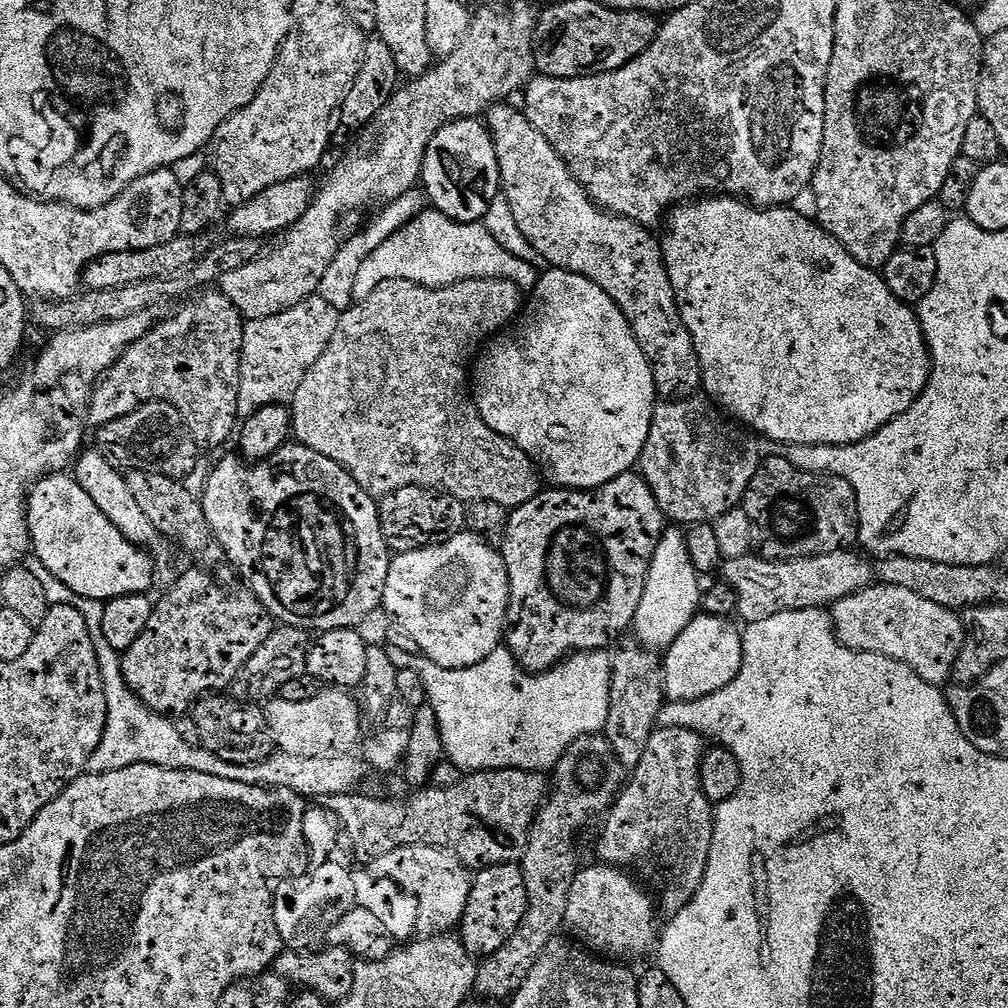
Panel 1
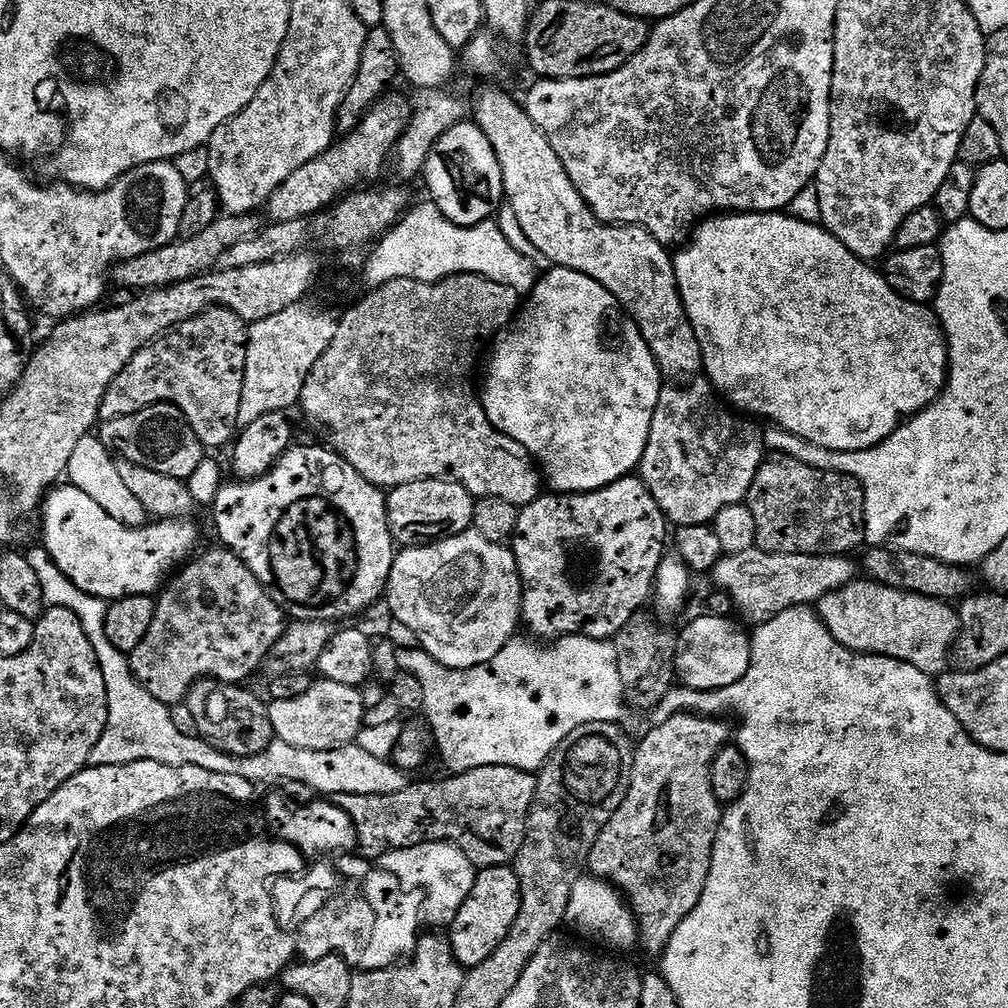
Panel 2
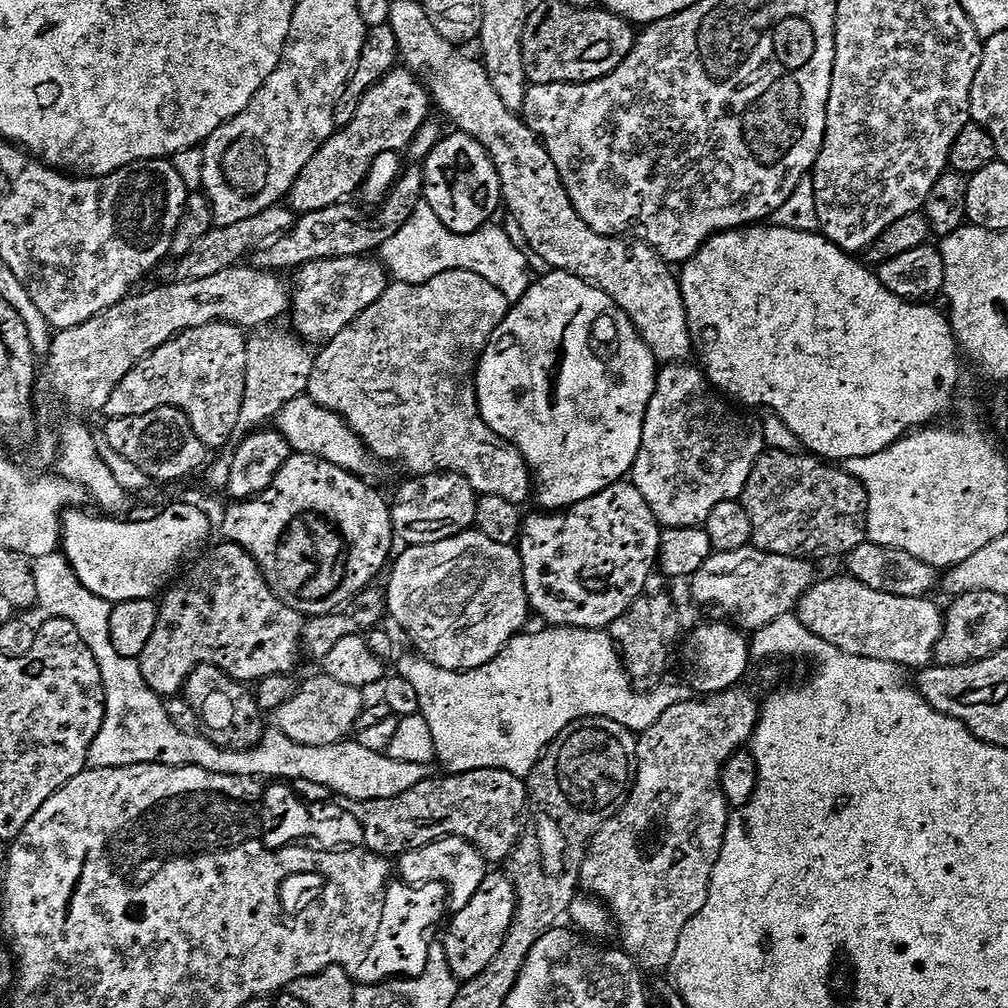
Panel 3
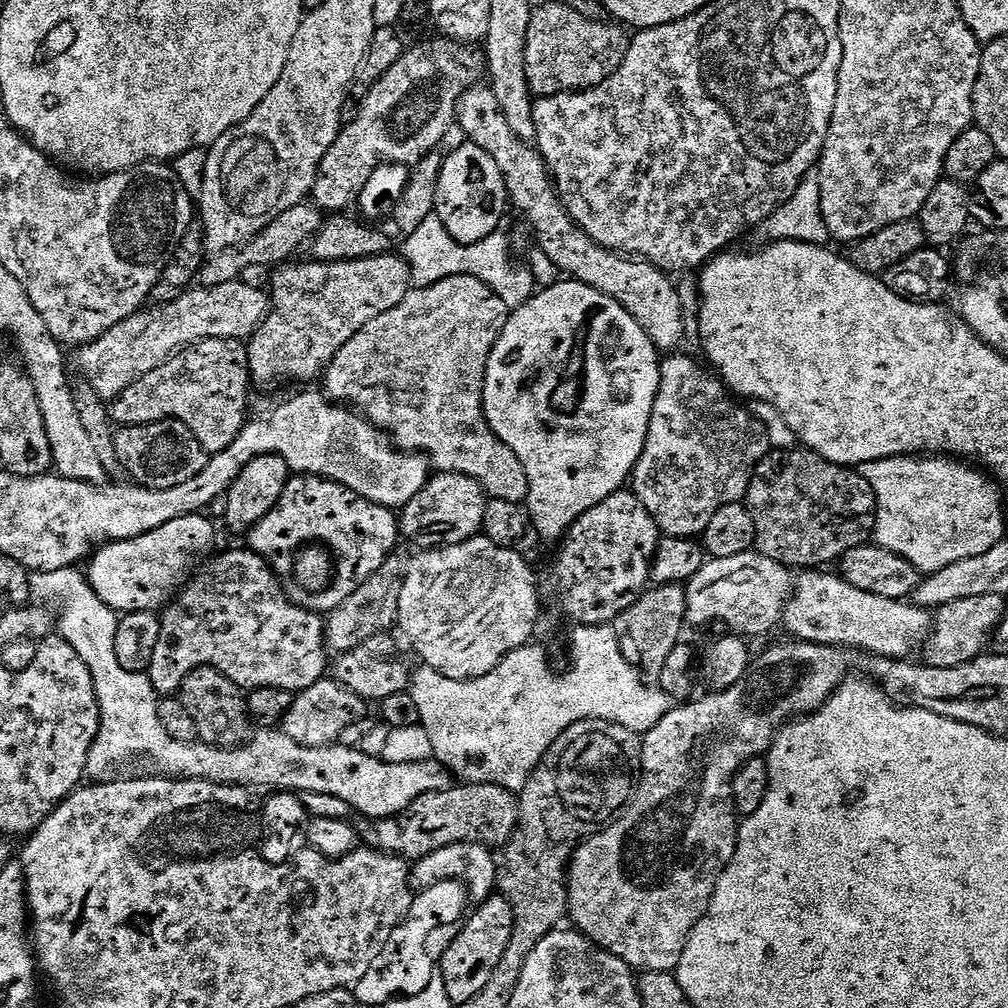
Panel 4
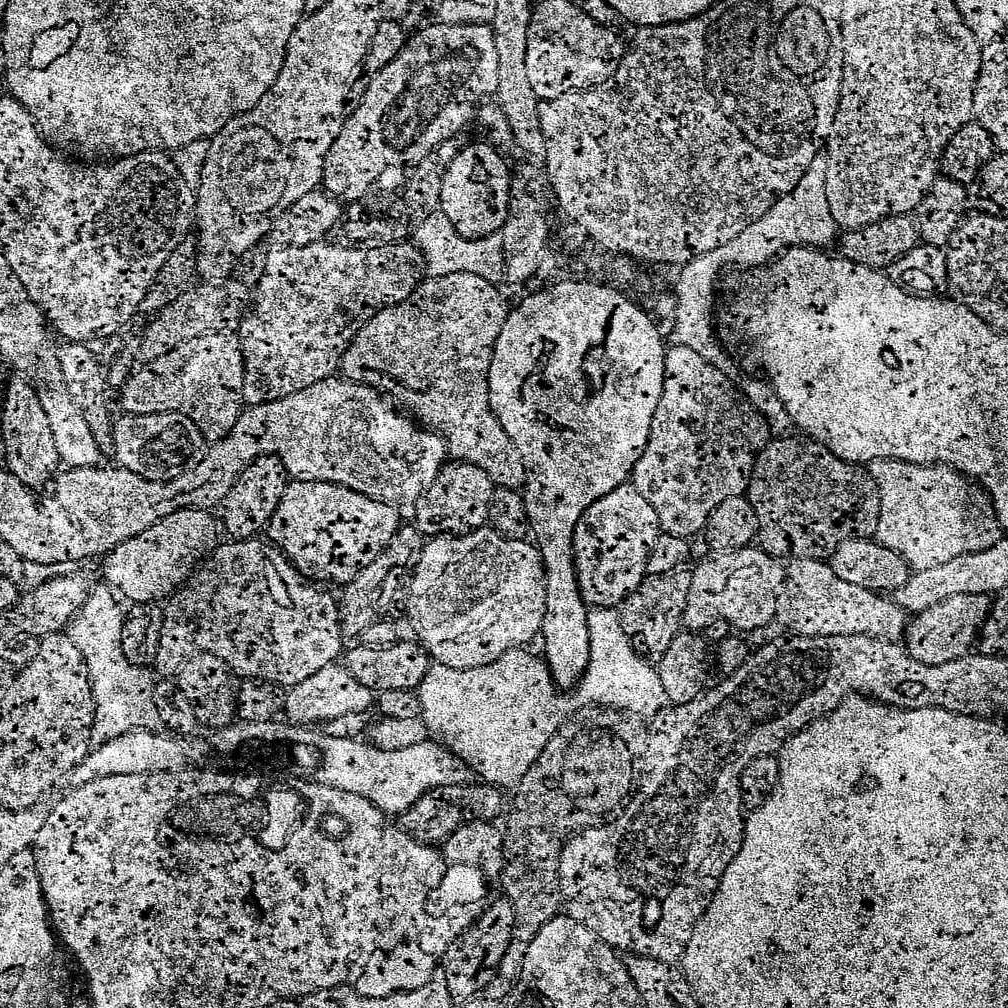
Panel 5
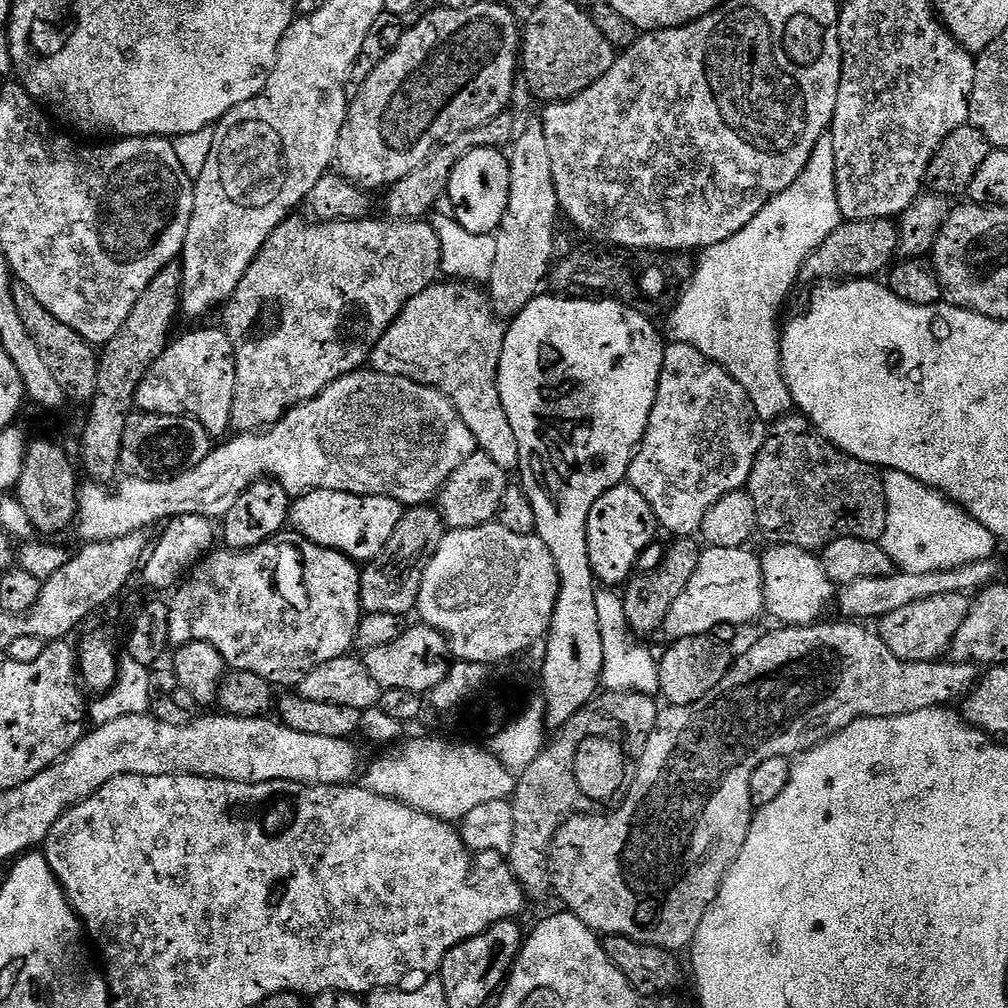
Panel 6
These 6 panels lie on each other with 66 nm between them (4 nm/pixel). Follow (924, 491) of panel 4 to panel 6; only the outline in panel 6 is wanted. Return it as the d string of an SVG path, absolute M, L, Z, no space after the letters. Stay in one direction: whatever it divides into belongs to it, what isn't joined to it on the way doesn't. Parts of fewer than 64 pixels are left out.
M888 470L882 476L884 493L888 495L886 526L878 543L890 554L900 572L912 575L930 574L960 568L974 560L986 560L998 547L996 535L980 520L968 515L959 504L936 504L937 489L906 472Z

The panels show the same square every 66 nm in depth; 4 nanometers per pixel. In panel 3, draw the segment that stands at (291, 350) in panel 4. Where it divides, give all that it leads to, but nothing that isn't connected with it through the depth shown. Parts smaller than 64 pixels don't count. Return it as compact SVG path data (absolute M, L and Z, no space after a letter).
M363 256L334 258L304 264L295 273L296 288L290 292L291 327L301 340L312 346L323 346L333 340L358 314L370 310L390 285L390 277L383 265Z

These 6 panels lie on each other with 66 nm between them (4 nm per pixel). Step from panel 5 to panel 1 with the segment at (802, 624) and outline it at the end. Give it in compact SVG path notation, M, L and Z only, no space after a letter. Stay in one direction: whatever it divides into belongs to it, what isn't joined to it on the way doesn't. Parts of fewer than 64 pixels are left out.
M873 583L863 588L861 592L850 594L831 605L830 615L836 636L847 648L852 648L855 652L873 652L886 658L894 658L910 666L910 670L914 670L918 678L937 686L944 686L948 675L952 672L952 667L956 664L956 659L960 656L960 651L965 651L966 648L964 622L953 609L938 606L938 602L930 602L928 598L921 598L912 590L902 590L902 586Z

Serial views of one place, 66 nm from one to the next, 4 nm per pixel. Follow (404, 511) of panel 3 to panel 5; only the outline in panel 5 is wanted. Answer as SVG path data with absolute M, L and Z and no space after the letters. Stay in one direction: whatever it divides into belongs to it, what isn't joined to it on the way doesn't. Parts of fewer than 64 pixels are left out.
M467 462L445 463L438 478L416 501L416 524L428 538L445 536L464 536L468 532L476 532L488 524L490 502L494 498L497 486L489 478L486 470Z

